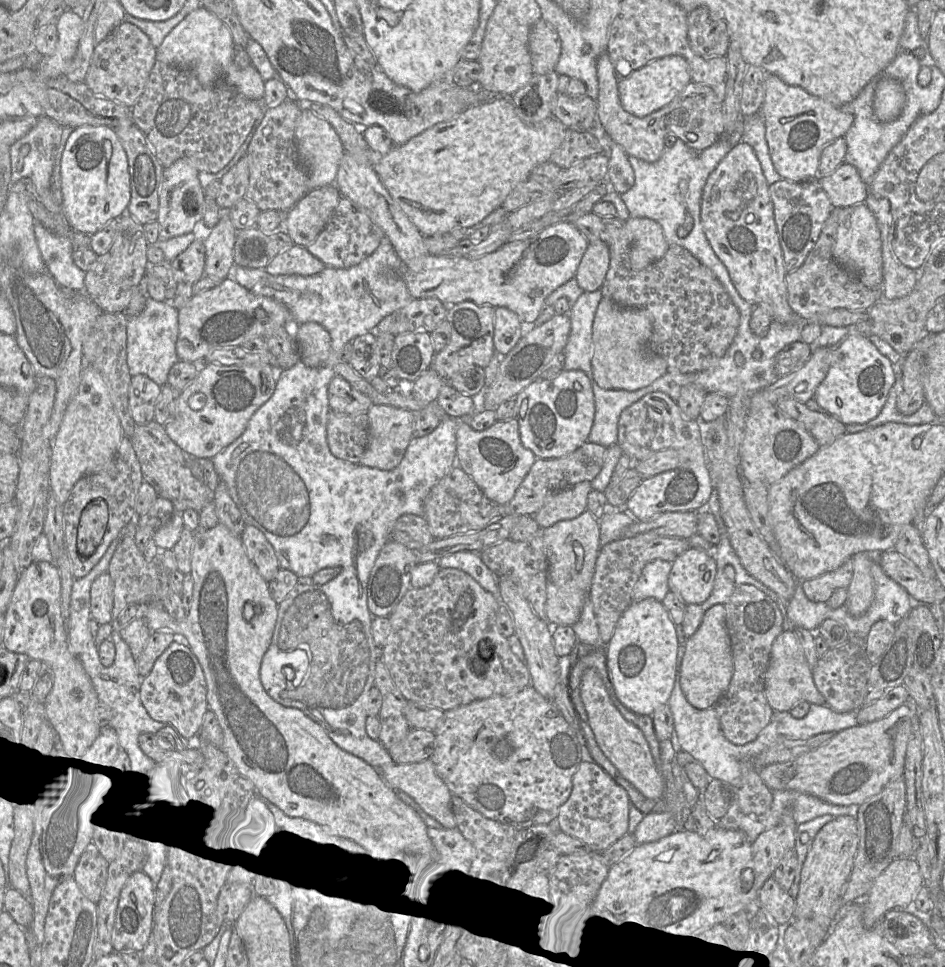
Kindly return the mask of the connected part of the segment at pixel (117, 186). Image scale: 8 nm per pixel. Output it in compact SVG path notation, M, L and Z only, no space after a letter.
M78 126L70 133L61 155L62 213L78 232L92 235L125 212L131 198L127 154L113 129Z

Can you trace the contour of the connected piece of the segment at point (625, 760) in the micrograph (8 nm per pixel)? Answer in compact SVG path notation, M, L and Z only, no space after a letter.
M587 668L583 671L580 682L580 697L587 713L587 723L594 733L601 751L620 775L643 796L651 800L660 800L665 791L665 782L654 761L649 745L642 731L625 720L616 709L602 677L595 668Z

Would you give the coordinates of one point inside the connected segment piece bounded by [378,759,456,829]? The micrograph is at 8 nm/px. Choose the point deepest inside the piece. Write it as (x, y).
(420, 781)

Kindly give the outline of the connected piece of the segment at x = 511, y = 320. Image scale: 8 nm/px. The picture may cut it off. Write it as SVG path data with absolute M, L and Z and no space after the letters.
M507 307L495 308L494 346L506 355L524 335L524 325L517 313Z

